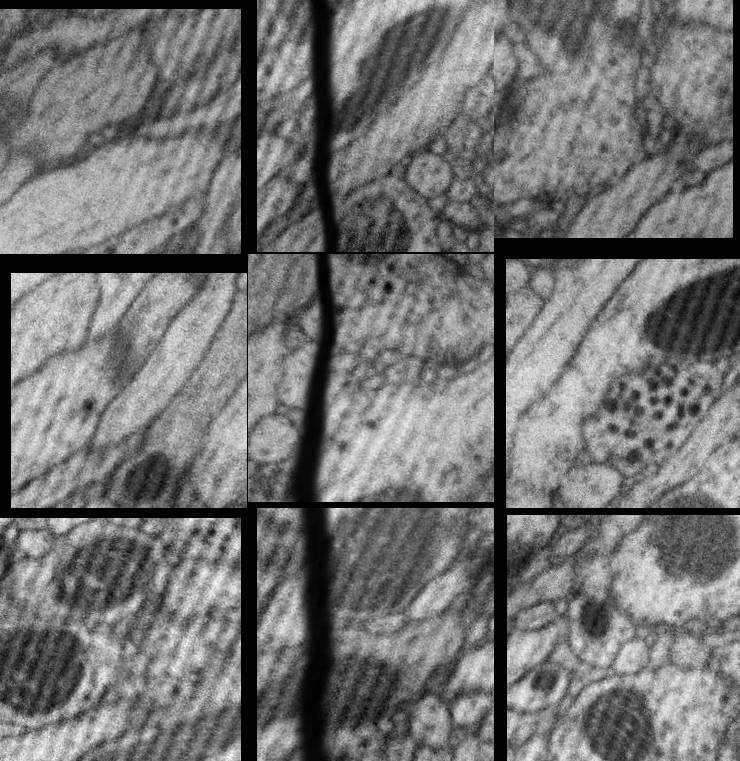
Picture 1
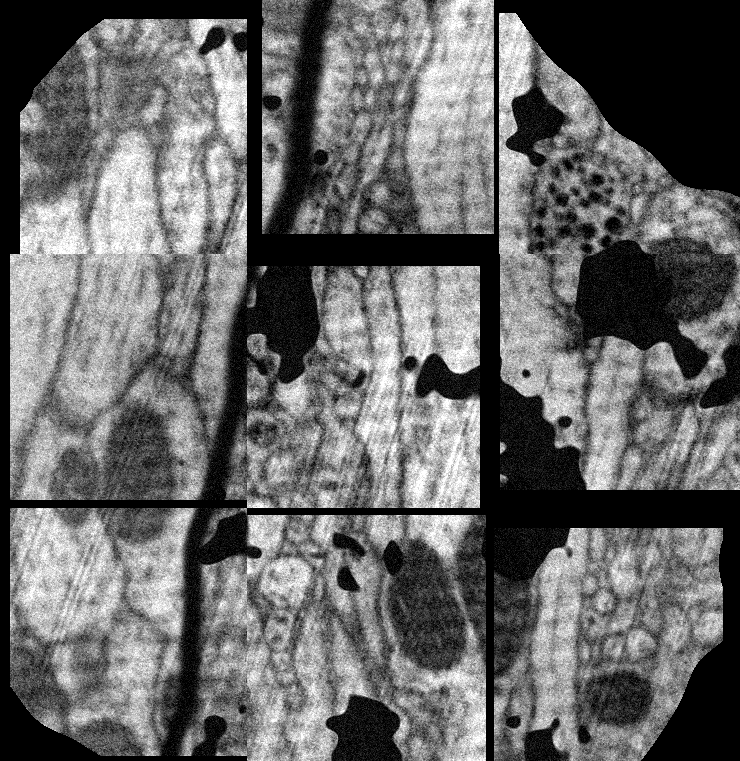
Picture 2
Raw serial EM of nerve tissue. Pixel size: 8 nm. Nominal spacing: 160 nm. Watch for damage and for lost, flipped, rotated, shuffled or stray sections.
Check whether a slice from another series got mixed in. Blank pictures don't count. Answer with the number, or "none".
none

